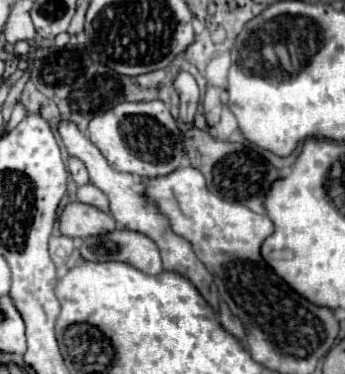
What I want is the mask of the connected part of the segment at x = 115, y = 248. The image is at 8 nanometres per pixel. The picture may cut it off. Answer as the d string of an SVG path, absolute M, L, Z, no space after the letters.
M117 229L105 235L87 237L83 239L79 253L85 261L123 261L149 275L163 271L161 255L155 243L145 235L129 229Z

